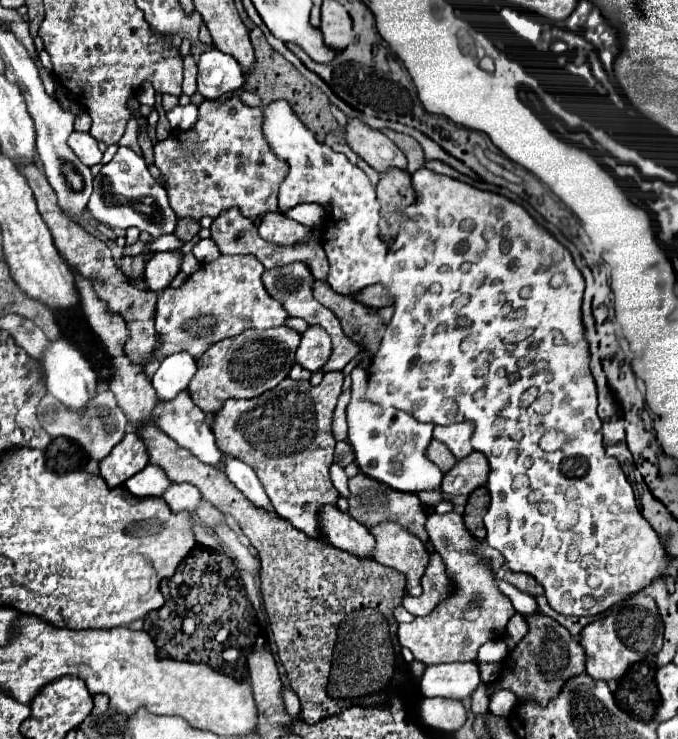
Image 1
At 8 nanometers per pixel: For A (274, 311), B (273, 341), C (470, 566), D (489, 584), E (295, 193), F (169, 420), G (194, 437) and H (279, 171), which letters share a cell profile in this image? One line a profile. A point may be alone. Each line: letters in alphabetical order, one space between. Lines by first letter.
A
B
C D
E
F G
H

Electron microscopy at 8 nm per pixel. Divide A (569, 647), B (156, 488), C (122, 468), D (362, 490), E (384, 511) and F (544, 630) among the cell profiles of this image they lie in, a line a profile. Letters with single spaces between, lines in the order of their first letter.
A F
B
C
D E

